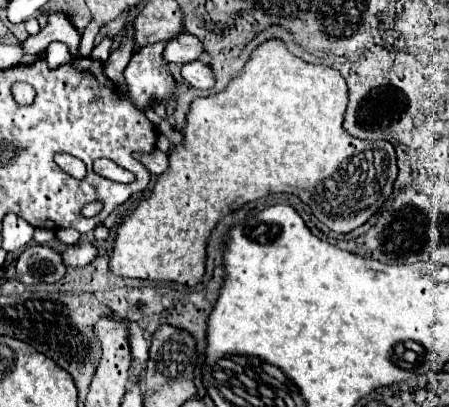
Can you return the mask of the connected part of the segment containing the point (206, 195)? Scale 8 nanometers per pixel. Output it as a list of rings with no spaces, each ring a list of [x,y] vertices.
[[[281,40],[263,42],[253,50],[243,72],[221,92],[191,102],[181,132],[183,144],[177,144],[169,152],[167,172],[157,176],[151,196],[117,228],[113,256],[109,260],[111,272],[127,278],[171,280],[183,286],[195,286],[205,274],[205,244],[219,218],[251,200],[275,192],[299,196],[311,206],[313,214],[337,234],[351,232],[365,224],[391,196],[397,178],[397,158],[389,142],[385,142],[385,146],[373,146],[369,140],[349,136],[343,130],[345,110],[347,84],[337,70],[303,62],[293,56]]]

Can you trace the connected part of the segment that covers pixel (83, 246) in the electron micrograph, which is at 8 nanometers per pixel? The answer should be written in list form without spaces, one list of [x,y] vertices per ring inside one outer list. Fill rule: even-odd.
[[[77,242],[73,246],[69,246],[63,254],[63,264],[65,266],[87,266],[87,262],[93,262],[97,258],[97,250],[93,244],[89,242]]]

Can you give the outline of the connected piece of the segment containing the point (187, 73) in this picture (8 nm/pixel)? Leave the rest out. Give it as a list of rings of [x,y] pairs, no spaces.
[[[195,60],[195,62],[189,62],[181,68],[181,76],[193,86],[193,88],[201,88],[201,90],[209,90],[213,84],[215,84],[215,78],[213,78],[213,70]]]

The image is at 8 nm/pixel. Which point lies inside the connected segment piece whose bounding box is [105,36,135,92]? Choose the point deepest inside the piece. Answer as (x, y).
(114, 67)

